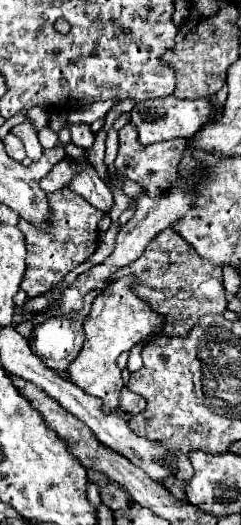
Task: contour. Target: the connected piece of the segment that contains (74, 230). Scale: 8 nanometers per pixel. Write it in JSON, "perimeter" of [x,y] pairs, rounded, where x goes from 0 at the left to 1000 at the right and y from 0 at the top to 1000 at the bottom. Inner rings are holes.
{"perimeter":[[[278,356],[203,368],[203,394],[220,398],[220,440],[154,440],[154,432],[137,432],[129,425],[104,425],[95,417],[79,421],[87,444],[104,448],[112,463],[112,516],[104,531],[87,535],[87,550],[120,566],[187,562],[286,516],[361,497],[411,467],[402,425],[427,413],[427,402],[402,402],[402,394],[378,394],[353,379],[336,379],[336,371]]]}

